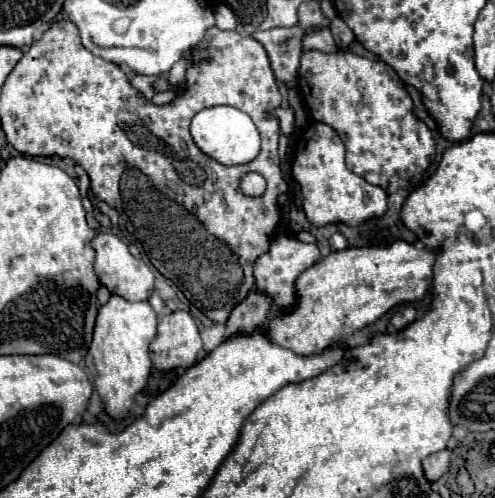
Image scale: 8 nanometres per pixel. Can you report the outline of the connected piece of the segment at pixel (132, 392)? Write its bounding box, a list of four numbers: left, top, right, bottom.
[85,295,157,417]

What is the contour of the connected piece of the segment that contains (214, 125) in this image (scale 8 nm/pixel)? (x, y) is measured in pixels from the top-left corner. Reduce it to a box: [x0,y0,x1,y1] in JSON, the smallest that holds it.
[191,105,261,165]

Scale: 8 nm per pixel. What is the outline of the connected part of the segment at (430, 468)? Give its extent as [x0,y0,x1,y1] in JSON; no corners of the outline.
[423,449,451,481]

